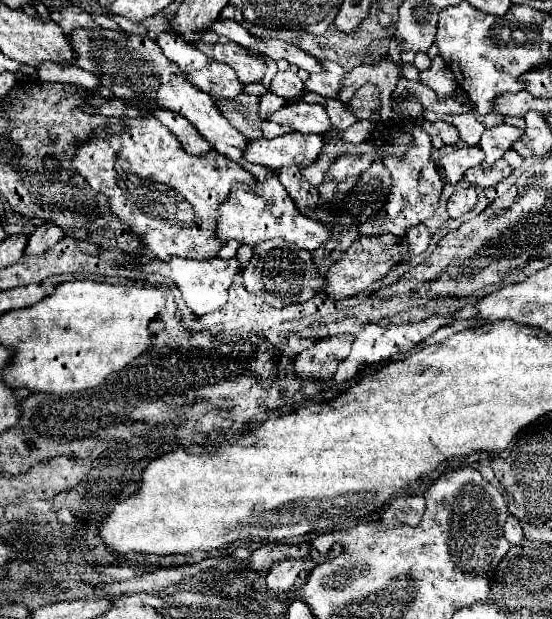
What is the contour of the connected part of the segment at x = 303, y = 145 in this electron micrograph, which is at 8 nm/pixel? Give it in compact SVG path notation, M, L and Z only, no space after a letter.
M289 132L273 140L249 140L245 148L245 162L263 164L267 168L279 170L283 166L309 166L313 164L323 148L319 134Z

